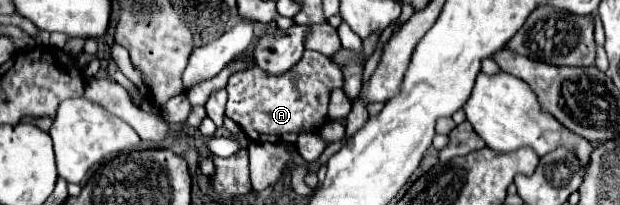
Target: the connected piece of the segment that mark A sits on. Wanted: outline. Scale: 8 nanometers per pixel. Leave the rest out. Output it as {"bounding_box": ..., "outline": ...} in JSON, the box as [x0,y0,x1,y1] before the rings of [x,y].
{"bounding_box":[227,50,343,144],"outline":[[[305,50],[301,62],[291,72],[267,76],[258,66],[231,74],[227,82],[227,116],[241,126],[251,142],[295,144],[299,130],[317,130],[327,118],[331,88],[343,86],[343,74],[327,56]]]}

